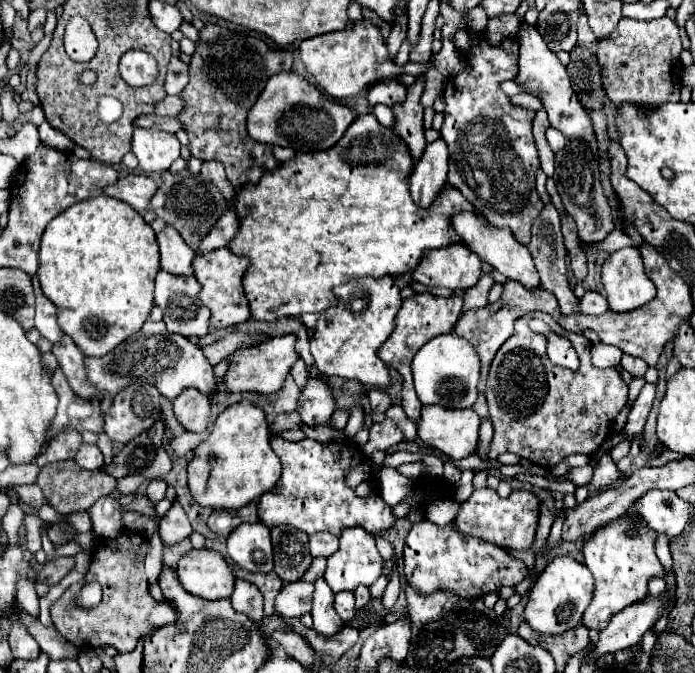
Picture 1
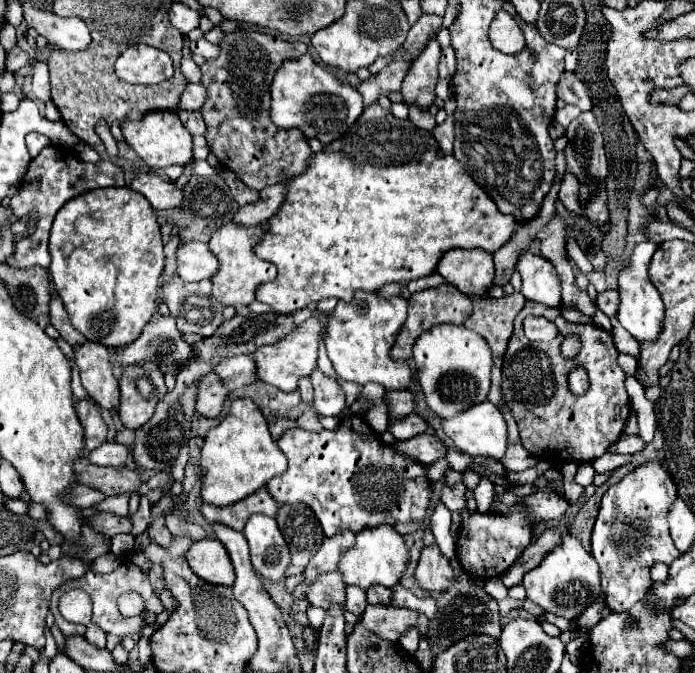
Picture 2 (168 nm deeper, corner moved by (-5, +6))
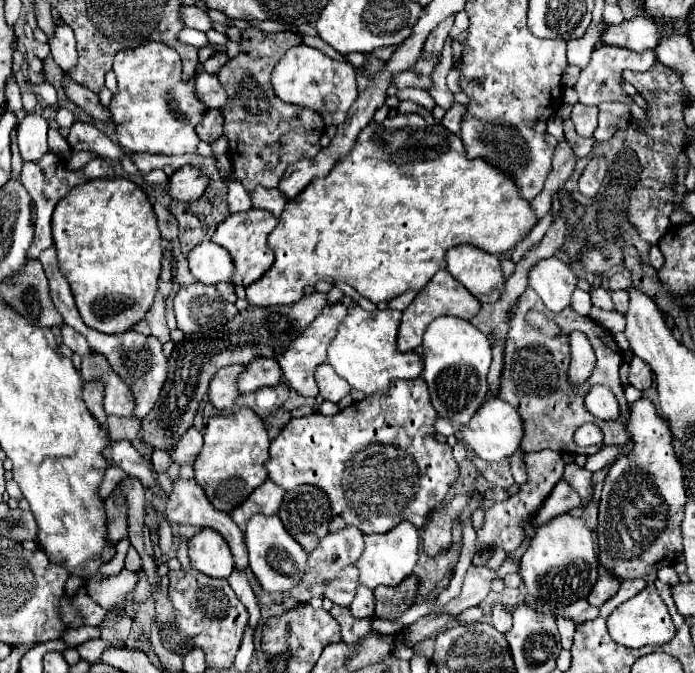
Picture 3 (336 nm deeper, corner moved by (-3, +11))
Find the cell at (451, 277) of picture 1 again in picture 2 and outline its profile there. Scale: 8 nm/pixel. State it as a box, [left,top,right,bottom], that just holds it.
[436,250,494,296]

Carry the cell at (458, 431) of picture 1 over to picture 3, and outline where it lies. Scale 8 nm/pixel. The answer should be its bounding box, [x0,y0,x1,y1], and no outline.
[460,397,522,461]

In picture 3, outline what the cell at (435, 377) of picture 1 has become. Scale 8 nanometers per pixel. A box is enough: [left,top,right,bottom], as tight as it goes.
[422,315,492,425]

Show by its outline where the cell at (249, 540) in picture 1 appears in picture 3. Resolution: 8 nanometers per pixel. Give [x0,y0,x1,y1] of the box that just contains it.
[244,515,308,593]

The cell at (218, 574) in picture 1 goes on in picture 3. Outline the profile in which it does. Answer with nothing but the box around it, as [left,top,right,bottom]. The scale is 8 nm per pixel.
[188,529,234,579]

